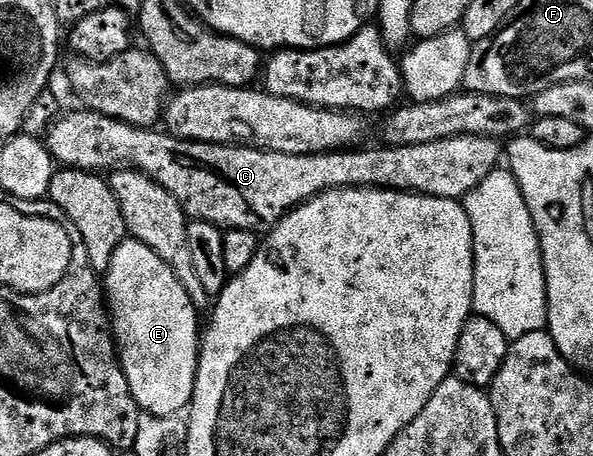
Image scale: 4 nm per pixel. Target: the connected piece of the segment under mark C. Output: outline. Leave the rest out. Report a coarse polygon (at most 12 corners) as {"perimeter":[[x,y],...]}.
{"perimeter":[[46,135],[73,171],[135,169],[189,220],[252,231],[344,187],[463,200],[502,143],[287,155]]}

